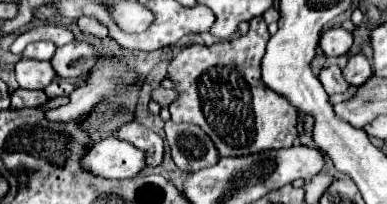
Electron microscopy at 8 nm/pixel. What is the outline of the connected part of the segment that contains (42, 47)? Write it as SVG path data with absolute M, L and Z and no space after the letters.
M38 41L38 43L32 43L28 45L24 51L22 51L22 57L28 57L28 59L40 59L40 61L48 61L52 57L52 53L56 51L56 47L50 43L50 41Z

